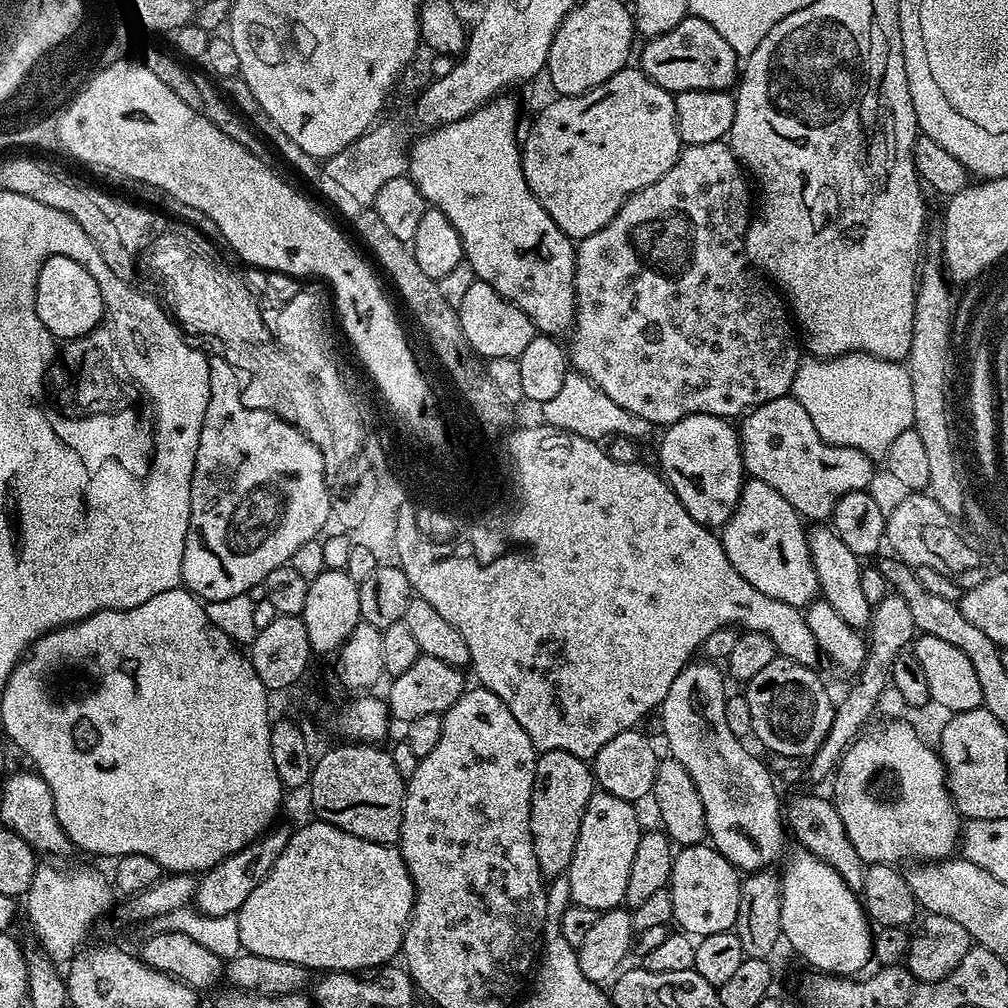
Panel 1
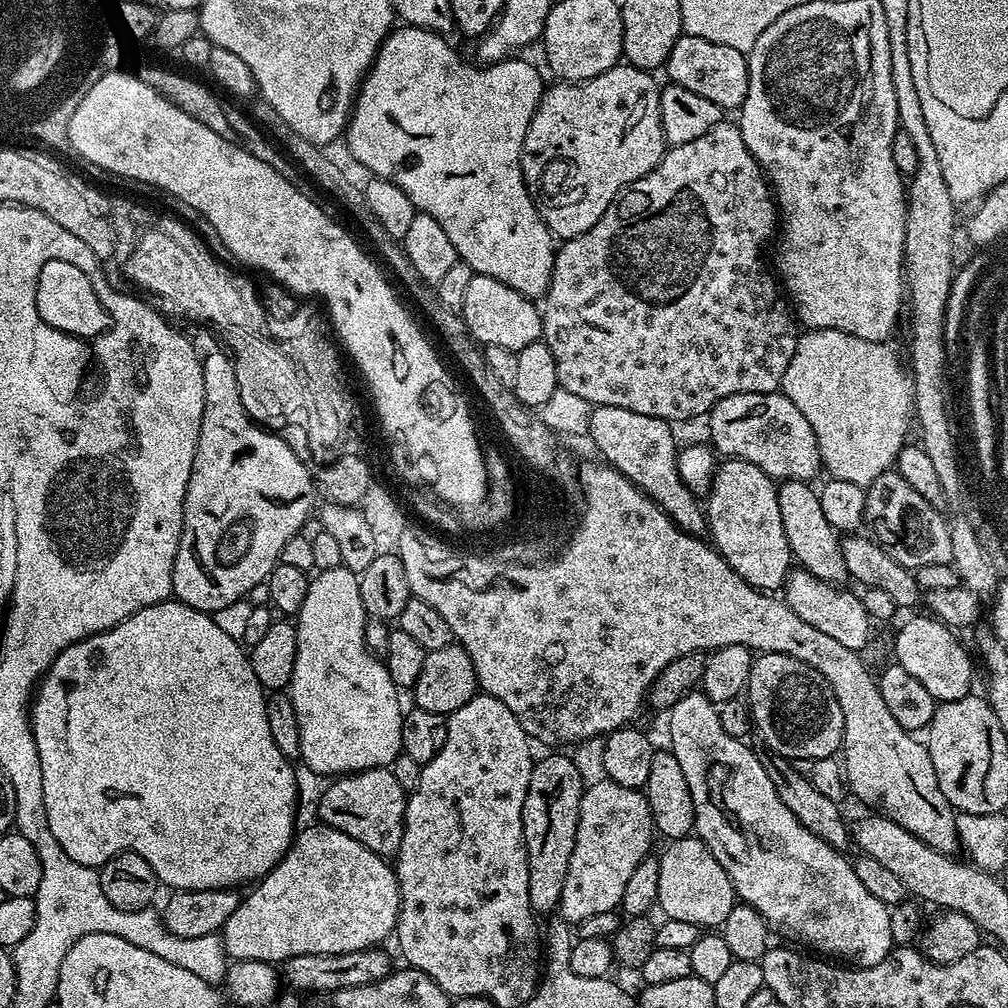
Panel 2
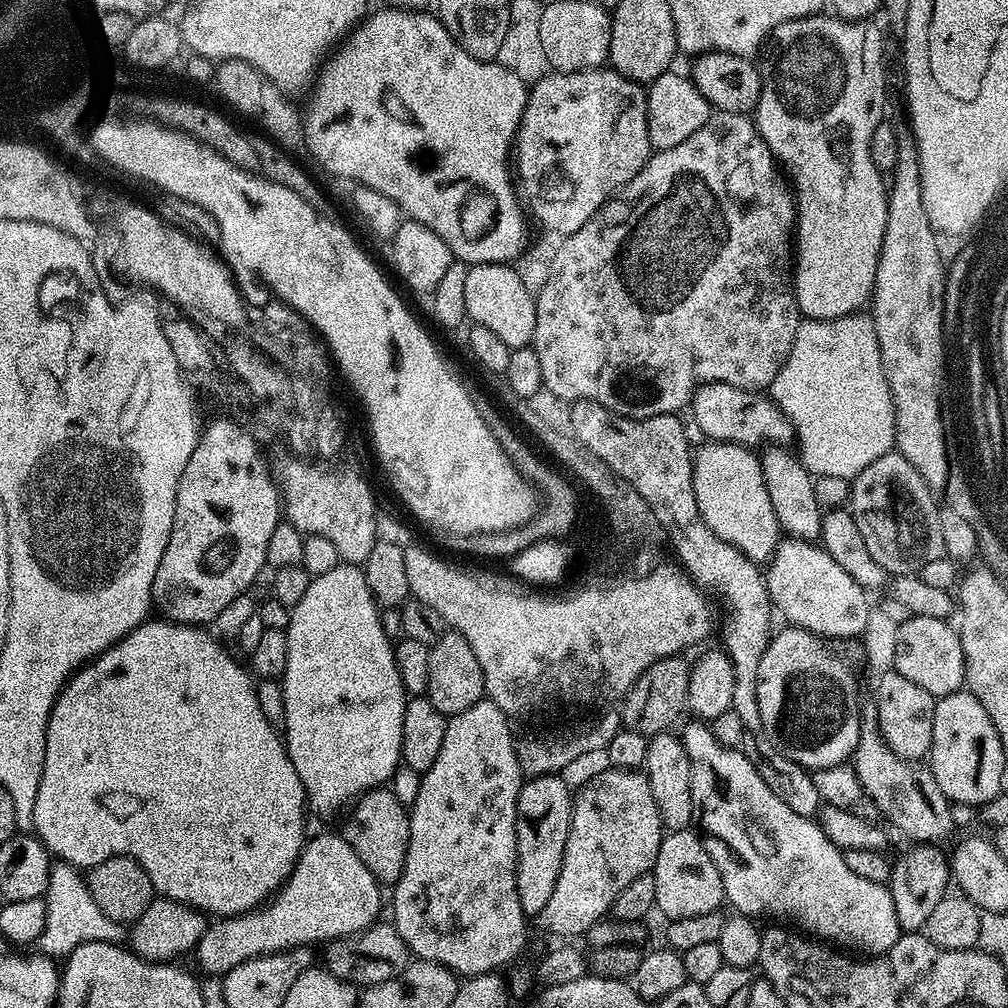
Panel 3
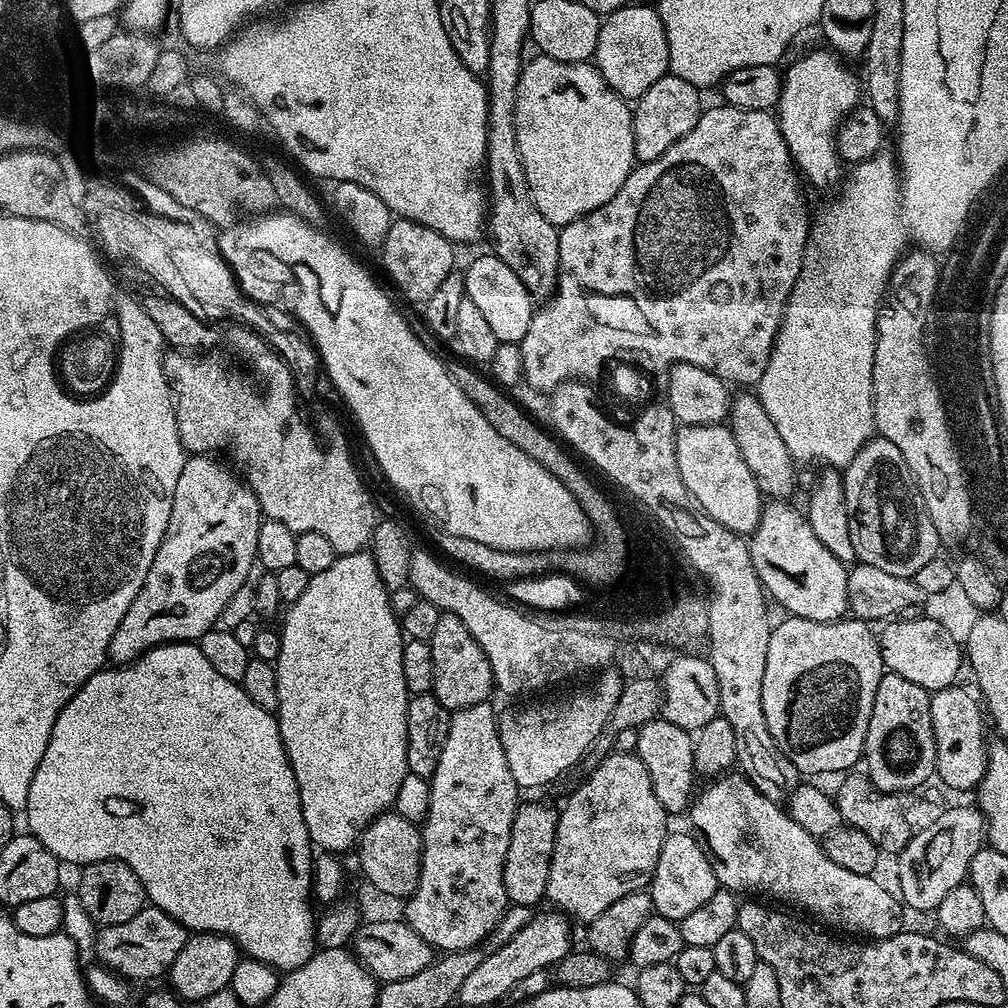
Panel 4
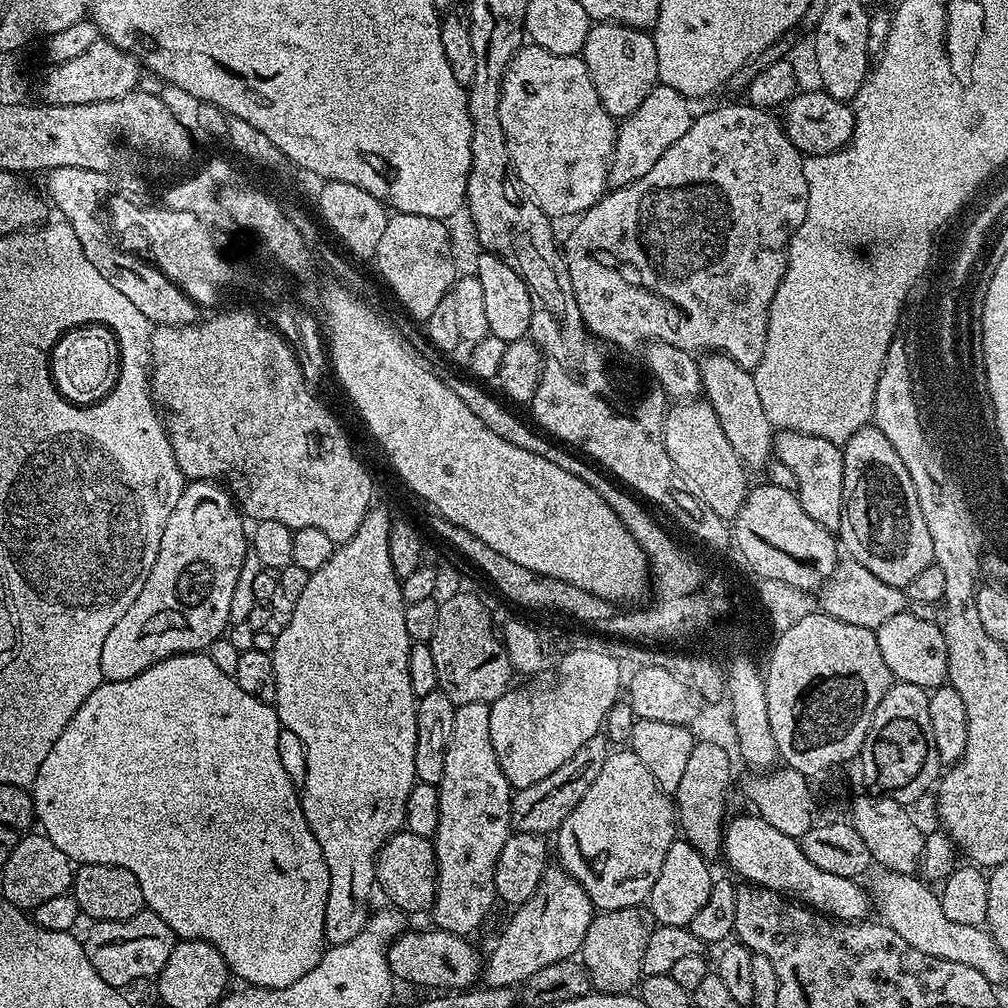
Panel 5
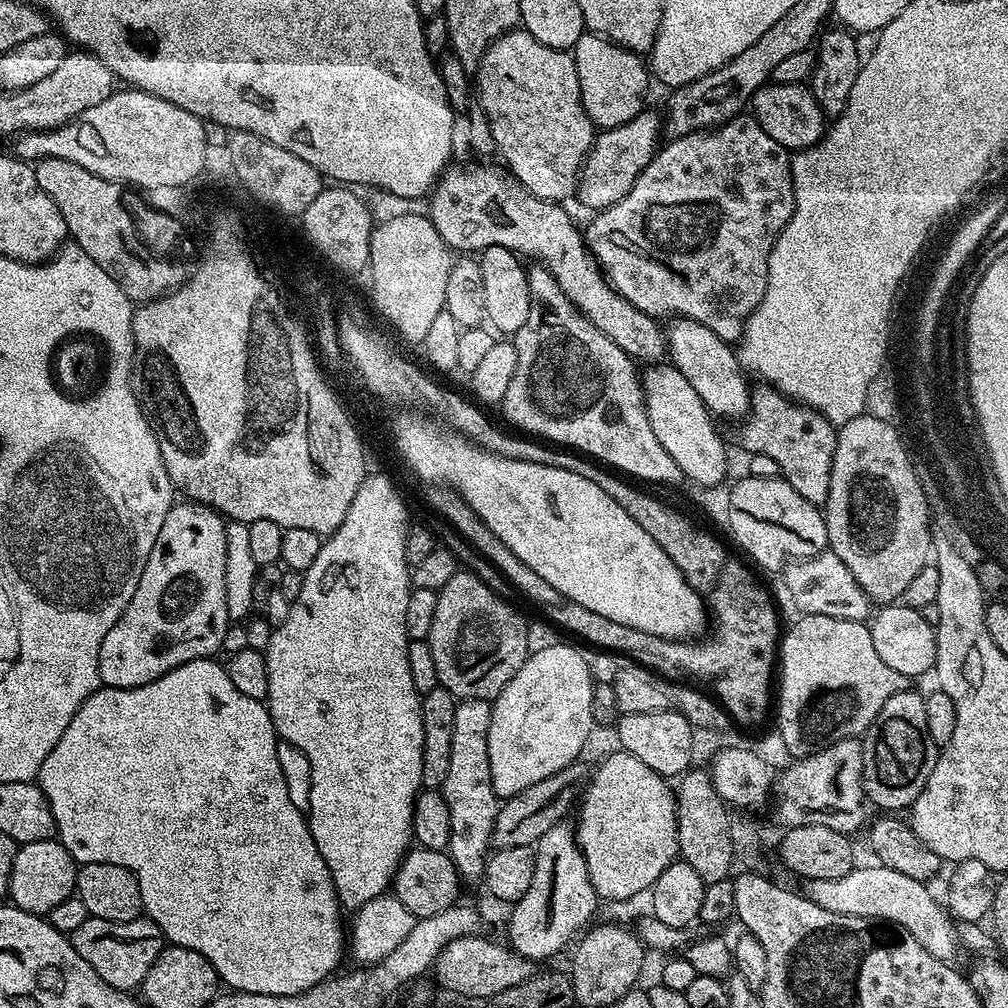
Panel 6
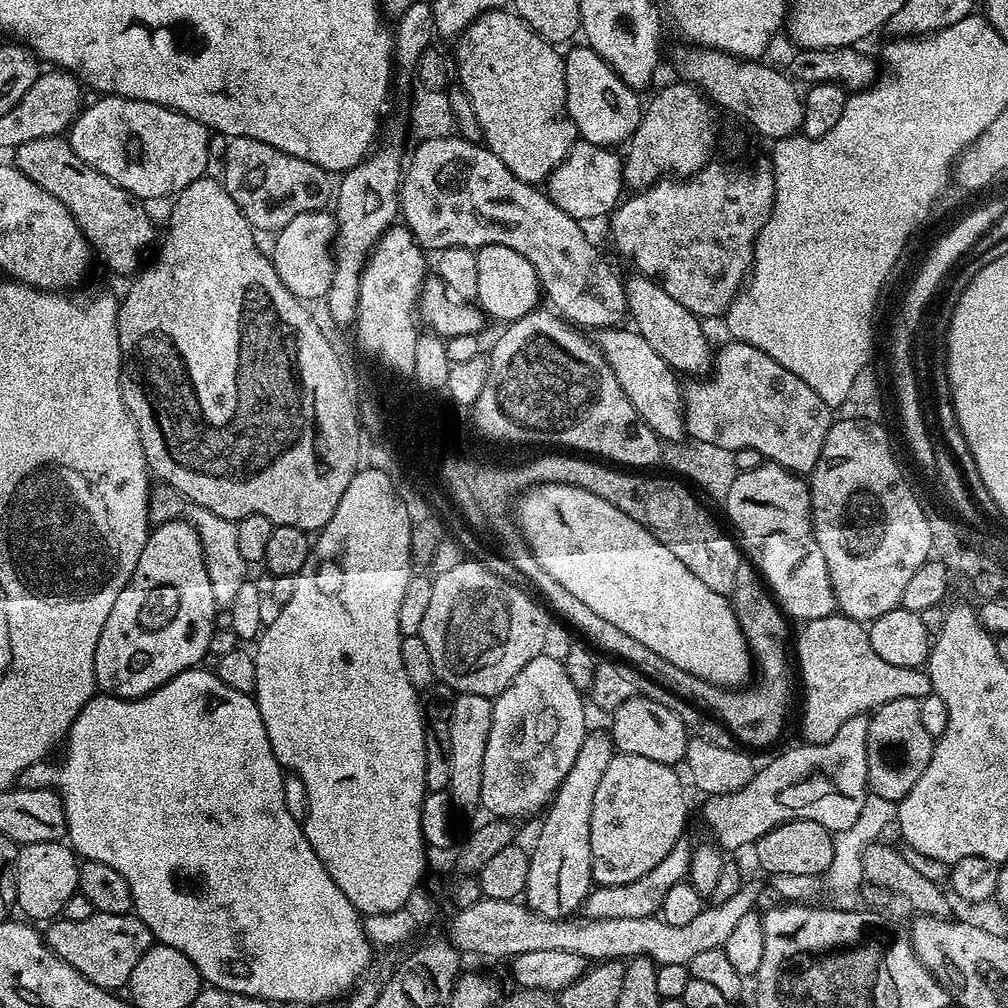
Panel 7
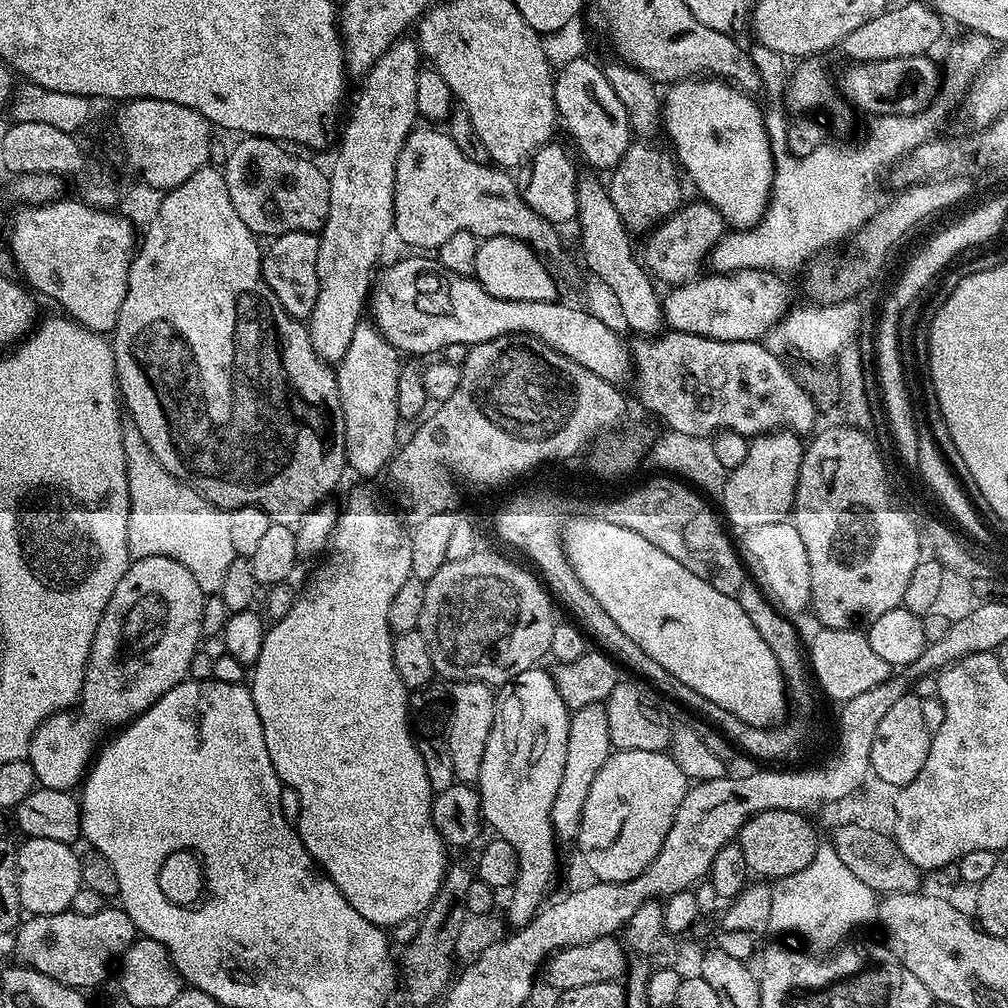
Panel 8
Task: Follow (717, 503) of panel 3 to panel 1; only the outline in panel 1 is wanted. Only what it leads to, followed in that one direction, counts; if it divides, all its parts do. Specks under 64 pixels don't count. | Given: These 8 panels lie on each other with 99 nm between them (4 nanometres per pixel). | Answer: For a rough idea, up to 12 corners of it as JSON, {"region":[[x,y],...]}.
{"region":[[745,479],[722,527],[726,558],[801,610],[820,583],[800,513]]}

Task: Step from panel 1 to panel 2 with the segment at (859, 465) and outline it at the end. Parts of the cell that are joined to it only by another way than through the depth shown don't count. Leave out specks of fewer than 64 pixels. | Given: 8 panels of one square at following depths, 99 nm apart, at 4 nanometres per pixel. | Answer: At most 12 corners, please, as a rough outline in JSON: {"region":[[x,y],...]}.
{"region":[[777,390],[730,394],[706,417],[721,457],[777,482],[815,481],[806,414]]}

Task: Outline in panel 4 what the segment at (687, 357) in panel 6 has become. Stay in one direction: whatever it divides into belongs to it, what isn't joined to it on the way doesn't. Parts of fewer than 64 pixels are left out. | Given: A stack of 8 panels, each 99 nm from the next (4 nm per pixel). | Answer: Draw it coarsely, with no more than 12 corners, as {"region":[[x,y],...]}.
{"region":[[737,395],[730,427],[761,493],[784,502],[798,468],[759,395]]}

